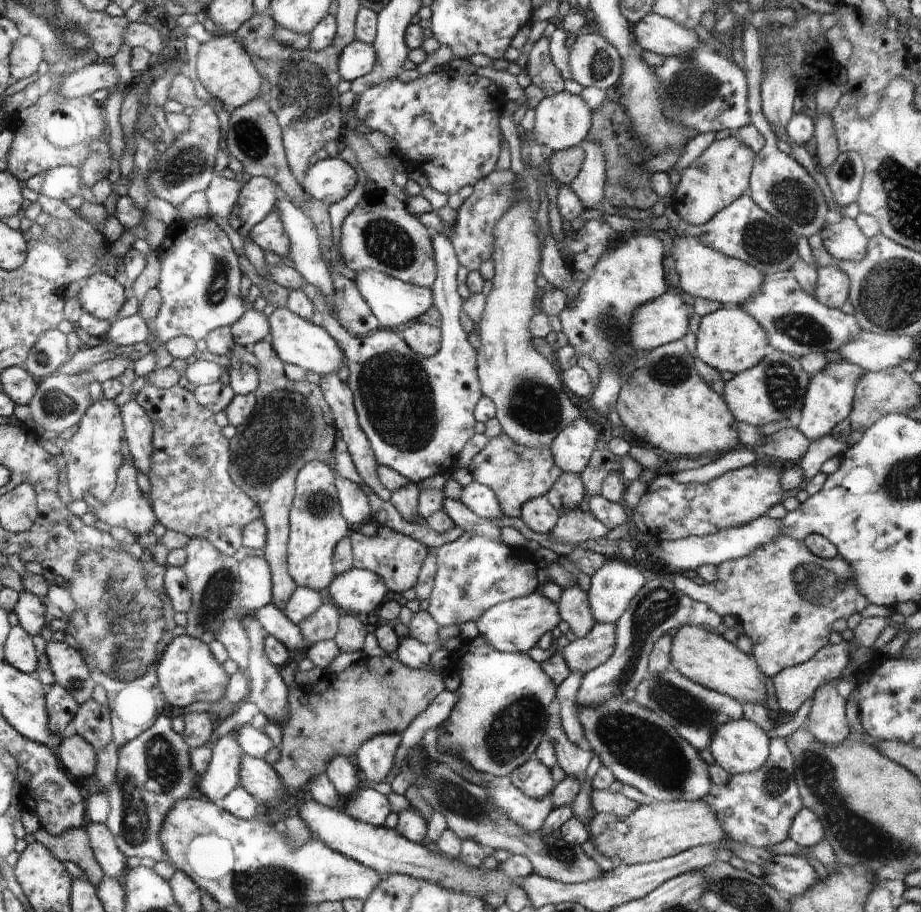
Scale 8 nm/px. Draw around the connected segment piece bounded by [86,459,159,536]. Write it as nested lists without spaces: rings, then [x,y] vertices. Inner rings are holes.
[[[124,460],[122,468],[119,470],[119,485],[114,492],[114,496],[109,501],[100,500],[94,494],[88,493],[86,502],[90,505],[90,510],[95,514],[99,520],[110,524],[112,527],[126,526],[134,531],[138,536],[140,534],[148,534],[156,528],[158,524],[158,515],[154,508],[153,501],[149,495],[142,491],[140,484],[138,484],[138,472],[140,472],[135,460]]]

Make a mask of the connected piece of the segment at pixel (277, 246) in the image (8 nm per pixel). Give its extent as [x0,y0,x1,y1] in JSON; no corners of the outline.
[249,208,292,258]

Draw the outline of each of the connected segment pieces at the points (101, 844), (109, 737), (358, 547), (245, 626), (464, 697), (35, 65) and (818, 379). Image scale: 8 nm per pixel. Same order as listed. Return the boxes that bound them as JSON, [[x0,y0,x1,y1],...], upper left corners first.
[[88,822,130,880],[73,696,115,752],[350,525,428,594],[240,615,288,725],[437,635,557,777],[11,35,45,82],[798,360,864,442]]

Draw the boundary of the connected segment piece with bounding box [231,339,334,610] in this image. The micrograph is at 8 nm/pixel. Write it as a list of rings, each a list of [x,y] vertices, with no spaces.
[[[270,339],[257,342],[252,346],[252,354],[258,359],[256,370],[259,376],[258,388],[255,390],[257,405],[250,421],[236,426],[236,436],[231,440],[233,450],[233,466],[231,473],[238,488],[249,495],[254,504],[258,504],[264,521],[267,534],[264,544],[264,558],[268,561],[271,570],[272,604],[284,610],[286,602],[290,600],[290,594],[294,594],[296,584],[289,574],[288,566],[288,542],[289,542],[289,512],[295,495],[296,475],[300,468],[308,460],[329,462],[332,452],[324,452],[326,446],[332,446],[332,434],[334,434],[334,422],[332,422],[332,410],[325,400],[324,392],[318,384],[312,385],[307,380],[290,382],[282,372],[282,358],[274,350]]]

